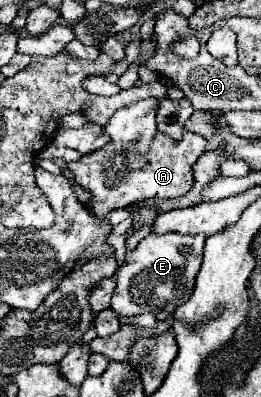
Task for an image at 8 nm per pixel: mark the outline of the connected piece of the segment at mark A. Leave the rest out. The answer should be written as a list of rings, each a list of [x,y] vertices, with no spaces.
[[[184,131],[180,141],[174,141],[164,133],[156,133],[150,151],[144,157],[128,153],[122,145],[108,143],[96,153],[68,163],[68,169],[72,171],[74,181],[92,193],[92,213],[98,219],[104,219],[112,209],[124,209],[134,199],[176,199],[188,193],[192,187],[192,165],[204,153],[204,147],[204,137],[190,131]]]

